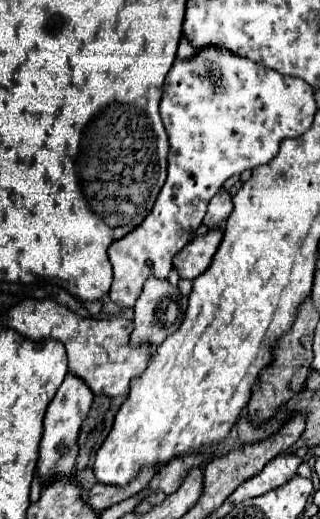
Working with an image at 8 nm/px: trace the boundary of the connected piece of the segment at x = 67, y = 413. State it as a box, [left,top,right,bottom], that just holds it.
[37,373,93,487]

